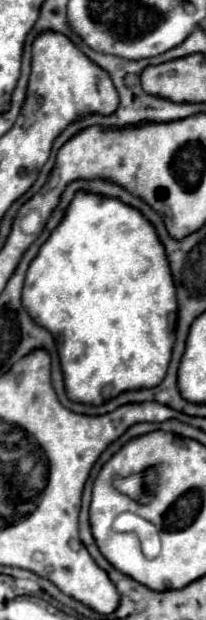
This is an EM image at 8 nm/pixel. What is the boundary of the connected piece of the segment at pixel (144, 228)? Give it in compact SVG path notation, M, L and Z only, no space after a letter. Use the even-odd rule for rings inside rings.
M77 193L73 203L67 209L65 219L59 223L59 227L51 233L47 243L39 249L37 257L29 265L29 273L25 277L25 287L21 295L21 303L25 305L25 311L33 319L33 323L41 325L47 329L57 343L59 359L61 359L61 371L63 371L63 381L65 381L65 393L71 401L75 403L87 403L87 405L101 405L103 399L103 387L111 385L111 397L117 397L119 393L125 391L135 391L135 389L151 389L157 387L165 373L167 365L171 359L171 349L173 349L173 331L171 331L171 321L169 315L177 311L177 301L173 293L173 281L169 281L169 265L165 265L165 249L161 241L157 239L157 233L153 233L153 225L137 213L137 209L129 209L129 205L121 205L121 201L113 201L109 197L97 197L91 193Z

